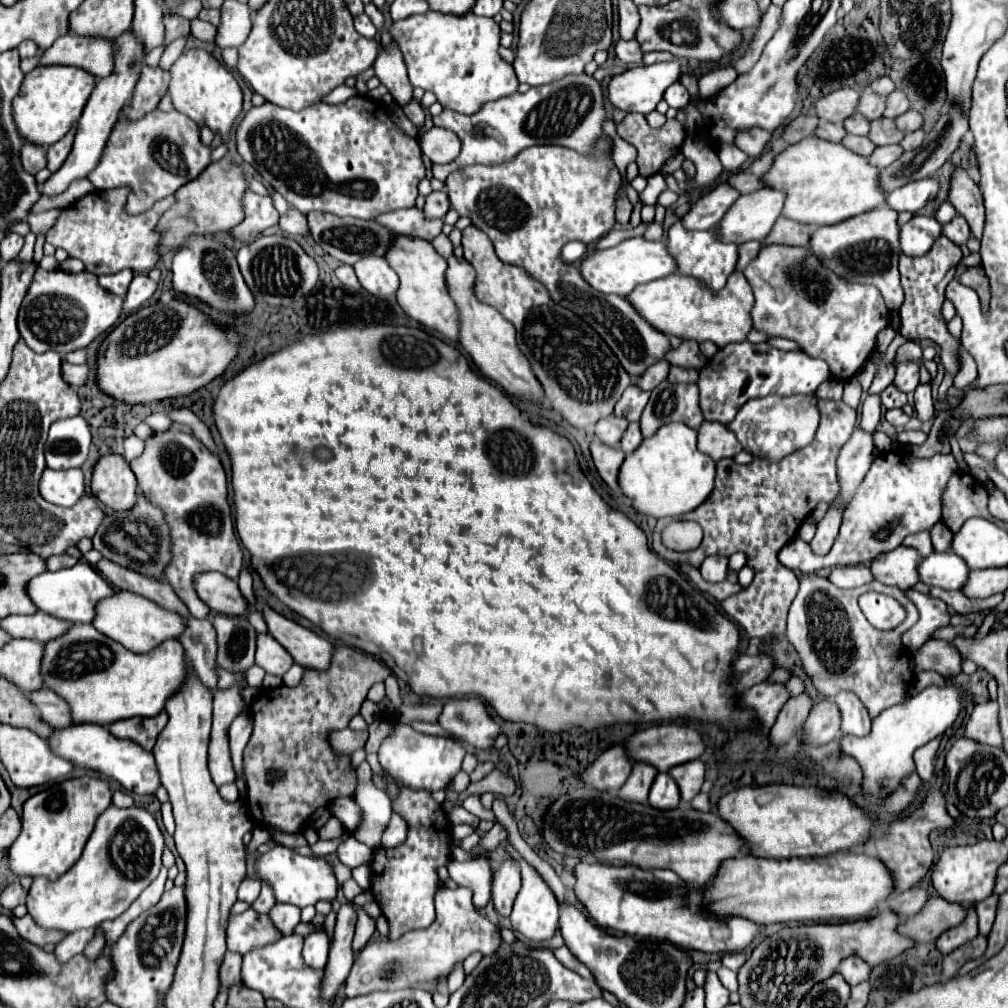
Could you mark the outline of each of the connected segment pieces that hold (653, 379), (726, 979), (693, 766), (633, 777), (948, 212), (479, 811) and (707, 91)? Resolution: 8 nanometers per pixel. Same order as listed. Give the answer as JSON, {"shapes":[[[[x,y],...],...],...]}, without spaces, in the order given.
{"shapes":[[[[661,359],[659,363],[653,363],[651,367],[647,367],[647,371],[643,375],[639,375],[633,383],[637,387],[641,387],[643,391],[651,391],[667,377],[667,373],[669,373],[669,363],[665,359]]],[[[721,967],[721,969],[717,971],[717,975],[719,975],[719,981],[723,983],[723,987],[727,987],[729,991],[737,991],[739,983],[737,983],[737,973],[735,973],[735,971],[731,971],[731,969],[727,969],[727,967]]],[[[695,759],[695,761],[687,761],[687,763],[683,763],[683,765],[673,767],[669,773],[671,773],[673,779],[677,781],[683,801],[691,801],[691,799],[699,793],[701,785],[703,785],[705,765],[703,765],[703,761]]],[[[633,763],[633,771],[629,775],[629,779],[625,781],[625,785],[621,787],[619,795],[627,801],[637,801],[637,803],[647,803],[647,793],[649,787],[653,783],[657,775],[657,769],[651,767],[649,763]]],[[[941,203],[941,207],[939,207],[937,213],[935,213],[935,219],[937,219],[939,223],[947,223],[947,221],[951,221],[955,215],[957,215],[957,211],[955,211],[955,207],[951,207],[951,203]]],[[[467,797],[465,801],[463,801],[463,807],[469,811],[469,813],[473,813],[473,815],[477,815],[479,819],[487,819],[487,821],[495,821],[495,815],[491,813],[491,811],[485,811],[483,807],[481,807],[481,801],[479,801],[479,797]]],[[[715,69],[709,71],[707,75],[701,77],[701,95],[707,99],[711,97],[715,91],[719,91],[723,85],[733,83],[737,79],[737,71],[735,69]]]]}

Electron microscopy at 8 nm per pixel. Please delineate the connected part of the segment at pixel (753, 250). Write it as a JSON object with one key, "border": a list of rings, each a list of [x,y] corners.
{"border":[[[747,241],[747,243],[739,245],[739,263],[737,263],[737,269],[743,271],[743,267],[755,259],[759,249],[761,249],[759,241]]]}

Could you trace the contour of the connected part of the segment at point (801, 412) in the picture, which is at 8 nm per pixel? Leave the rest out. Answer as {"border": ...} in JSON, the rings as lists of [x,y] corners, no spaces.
{"border":[[[767,395],[759,399],[747,401],[737,417],[729,423],[729,429],[737,433],[741,445],[745,451],[751,451],[751,433],[753,433],[753,455],[755,457],[767,457],[771,461],[779,461],[785,455],[809,445],[815,437],[819,425],[819,407],[817,407],[817,395],[793,395],[793,397],[781,397],[781,395]]]}

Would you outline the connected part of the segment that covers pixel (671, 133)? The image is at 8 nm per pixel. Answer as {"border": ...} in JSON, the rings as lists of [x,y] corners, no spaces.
{"border":[[[627,113],[625,119],[617,125],[617,133],[637,149],[637,165],[641,177],[659,173],[665,159],[681,151],[685,139],[685,131],[677,119],[667,121],[661,129],[651,129],[645,117],[639,113]]]}

